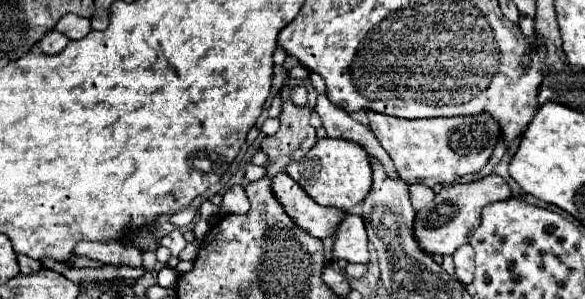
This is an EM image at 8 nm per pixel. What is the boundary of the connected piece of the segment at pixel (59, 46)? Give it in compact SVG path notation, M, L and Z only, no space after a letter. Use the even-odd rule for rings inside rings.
M51 31L51 33L47 33L47 35L41 39L39 49L41 49L45 55L55 55L55 53L61 53L67 43L69 43L69 39L67 39L63 33Z

